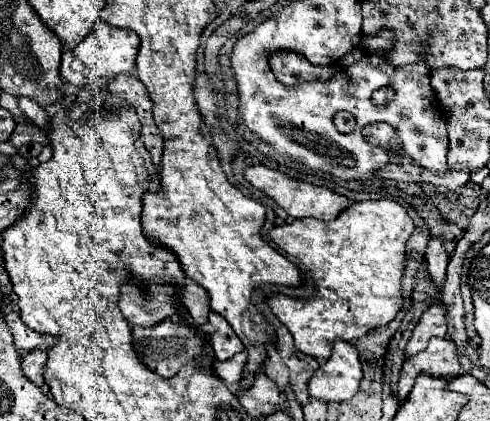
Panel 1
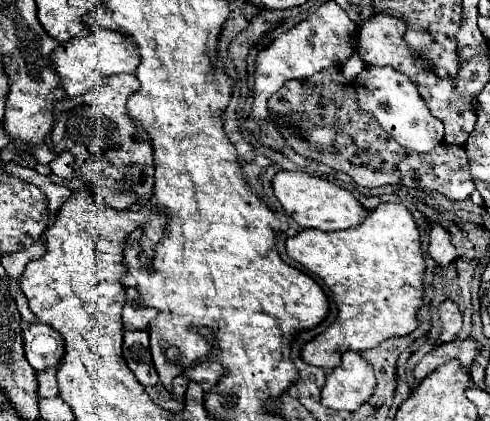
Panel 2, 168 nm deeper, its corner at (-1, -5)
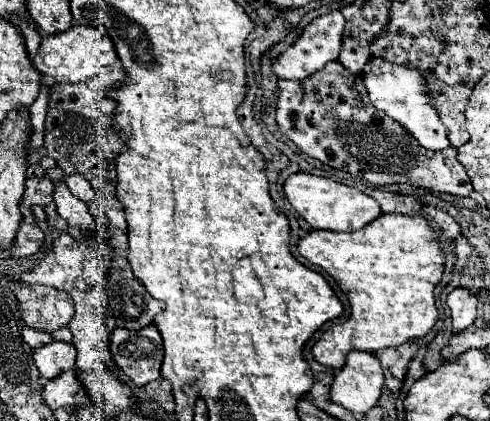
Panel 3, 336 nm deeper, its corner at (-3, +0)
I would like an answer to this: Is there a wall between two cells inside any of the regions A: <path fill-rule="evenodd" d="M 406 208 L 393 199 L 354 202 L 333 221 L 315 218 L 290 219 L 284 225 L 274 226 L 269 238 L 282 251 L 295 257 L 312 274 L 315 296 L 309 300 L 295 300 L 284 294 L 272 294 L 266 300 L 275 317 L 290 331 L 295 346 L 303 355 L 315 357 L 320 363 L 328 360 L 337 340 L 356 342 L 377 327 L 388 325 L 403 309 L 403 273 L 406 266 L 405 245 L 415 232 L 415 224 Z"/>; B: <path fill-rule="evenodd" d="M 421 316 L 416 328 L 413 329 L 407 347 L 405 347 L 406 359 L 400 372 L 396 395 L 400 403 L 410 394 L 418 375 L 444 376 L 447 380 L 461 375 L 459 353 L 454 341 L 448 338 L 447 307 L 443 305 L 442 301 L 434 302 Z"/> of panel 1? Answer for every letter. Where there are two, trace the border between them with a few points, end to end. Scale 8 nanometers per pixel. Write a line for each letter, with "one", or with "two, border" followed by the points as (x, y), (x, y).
A: one
B: two, border (447, 337), (432, 337), (420, 352), (411, 354), (406, 358)

